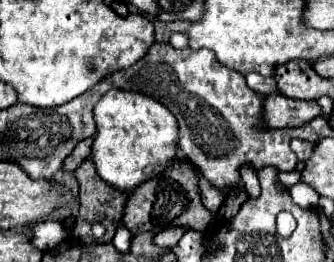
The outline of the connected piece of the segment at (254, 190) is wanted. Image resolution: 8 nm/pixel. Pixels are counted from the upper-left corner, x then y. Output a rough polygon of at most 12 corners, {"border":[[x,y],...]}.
{"border":[[249,164],[240,170],[244,189],[250,198],[261,193],[256,170]]}

